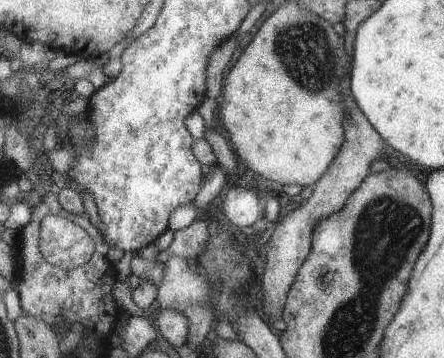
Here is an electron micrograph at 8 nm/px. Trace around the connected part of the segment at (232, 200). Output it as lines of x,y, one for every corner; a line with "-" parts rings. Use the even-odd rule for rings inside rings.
243,187
228,188
224,192
221,210
238,229
255,226
266,217
260,193

